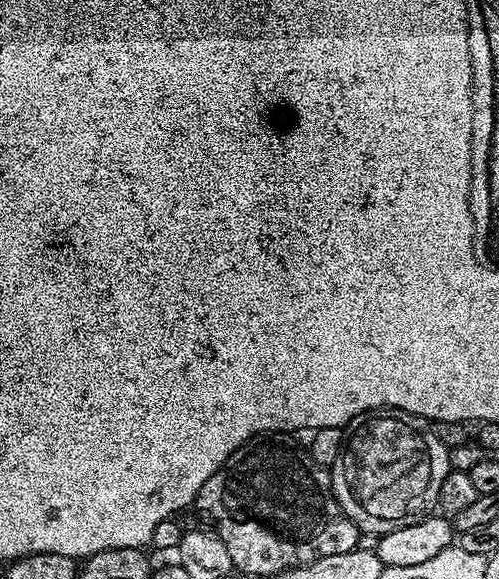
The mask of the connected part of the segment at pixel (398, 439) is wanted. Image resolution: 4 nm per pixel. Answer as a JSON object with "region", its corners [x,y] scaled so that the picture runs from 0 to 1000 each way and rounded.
{"region":[[[770,705],[743,710],[711,739],[689,760],[671,800],[659,805],[663,848],[671,851],[675,870],[691,891],[699,891],[699,898],[707,898],[707,905],[729,924],[749,926],[778,922],[820,902],[838,902],[842,895],[858,893],[874,879],[884,832],[906,812],[898,765],[888,765],[864,744],[870,743],[866,731],[810,708]]]}

